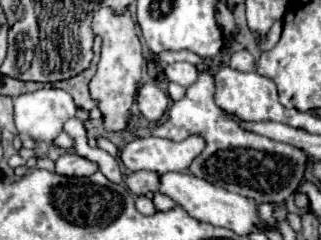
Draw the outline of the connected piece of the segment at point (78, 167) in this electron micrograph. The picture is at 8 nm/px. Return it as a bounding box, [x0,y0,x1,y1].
[56,152,98,176]

